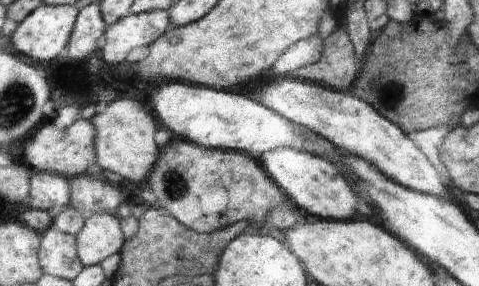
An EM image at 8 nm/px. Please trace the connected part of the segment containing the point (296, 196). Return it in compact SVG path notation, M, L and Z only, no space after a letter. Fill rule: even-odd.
M293 148L268 149L257 160L285 191L290 201L295 203L299 213L335 221L360 218L357 213L360 205L358 195L354 193L346 177L329 160Z

